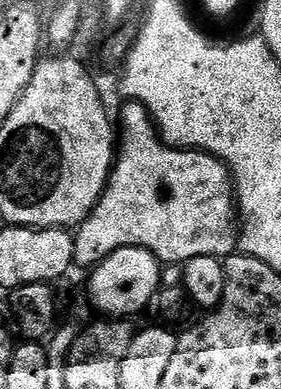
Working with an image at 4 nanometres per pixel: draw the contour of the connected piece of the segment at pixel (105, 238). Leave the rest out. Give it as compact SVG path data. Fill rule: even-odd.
M134 102L124 105L119 120L117 116L121 135L107 189L74 233L75 264L86 270L94 269L105 257L122 248L144 248L163 264L180 266L202 256L226 258L232 255L239 242L240 229L237 227L237 193L231 169L208 152L180 150L165 144L145 105Z

